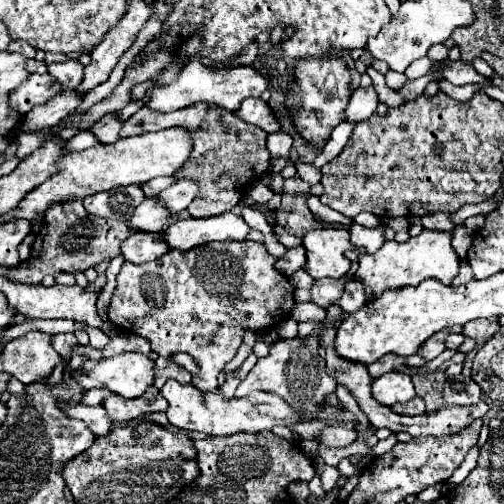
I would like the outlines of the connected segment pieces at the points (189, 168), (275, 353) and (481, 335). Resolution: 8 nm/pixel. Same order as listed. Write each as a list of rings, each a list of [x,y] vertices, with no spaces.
[[[196,103],[194,107],[166,115],[158,115],[156,111],[146,111],[146,107],[142,107],[128,121],[124,121],[120,137],[132,137],[138,133],[170,127],[188,129],[194,145],[188,161],[174,173],[174,177],[178,179],[198,181],[200,189],[194,201],[186,207],[192,217],[214,217],[232,209],[242,199],[246,187],[252,187],[252,183],[260,181],[270,167],[270,153],[266,149],[267,133],[258,131],[258,127],[242,123],[232,111],[206,107],[204,103]]]
[[[318,337],[310,339],[280,339],[274,343],[268,357],[258,359],[254,369],[246,375],[246,379],[238,385],[236,397],[246,397],[250,391],[270,391],[280,395],[292,409],[300,409],[308,413],[310,419],[316,417],[318,407],[326,401],[330,393],[336,391],[336,381],[326,373],[326,361],[318,355]]]
[[[474,319],[474,321],[464,325],[462,333],[466,337],[472,337],[478,345],[482,345],[482,343],[486,343],[488,339],[492,339],[496,335],[498,327],[500,327],[498,319]]]

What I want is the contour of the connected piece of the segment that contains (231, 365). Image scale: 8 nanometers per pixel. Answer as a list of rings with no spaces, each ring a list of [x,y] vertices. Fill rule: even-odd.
[[[242,343],[239,347],[238,353],[235,355],[232,361],[225,365],[223,372],[229,373],[236,370],[245,361],[245,359],[253,352],[252,348]]]

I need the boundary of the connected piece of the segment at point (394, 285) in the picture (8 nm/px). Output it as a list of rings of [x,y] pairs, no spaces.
[[[422,231],[416,237],[410,237],[406,243],[396,243],[396,241],[386,241],[382,245],[382,249],[374,255],[362,253],[358,257],[358,271],[356,277],[362,279],[364,291],[366,291],[366,299],[374,299],[380,297],[386,289],[400,289],[406,285],[420,285],[424,279],[436,279],[444,285],[450,285],[452,279],[458,275],[460,271],[460,263],[458,263],[458,255],[450,245],[452,235],[446,231]]]

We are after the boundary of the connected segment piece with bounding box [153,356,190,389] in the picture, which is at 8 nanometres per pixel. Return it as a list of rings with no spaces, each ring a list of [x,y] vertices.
[[[159,356],[155,361],[155,377],[154,377],[154,385],[160,389],[168,379],[178,379],[180,383],[190,383],[190,373],[174,363],[172,359],[168,359],[168,357]]]

